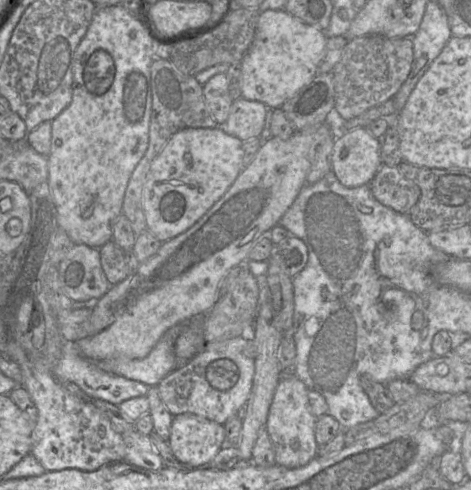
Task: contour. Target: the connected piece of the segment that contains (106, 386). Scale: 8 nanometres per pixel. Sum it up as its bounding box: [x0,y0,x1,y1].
[54,341,150,406]

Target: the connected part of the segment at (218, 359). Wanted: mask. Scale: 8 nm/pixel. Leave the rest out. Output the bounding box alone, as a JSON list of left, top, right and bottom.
[157,337,255,425]

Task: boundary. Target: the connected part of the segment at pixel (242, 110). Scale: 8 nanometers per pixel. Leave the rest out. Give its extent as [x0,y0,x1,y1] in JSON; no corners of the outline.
[220,97,267,142]

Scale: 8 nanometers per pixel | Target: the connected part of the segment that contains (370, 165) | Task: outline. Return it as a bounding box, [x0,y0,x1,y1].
[331,128,381,188]

